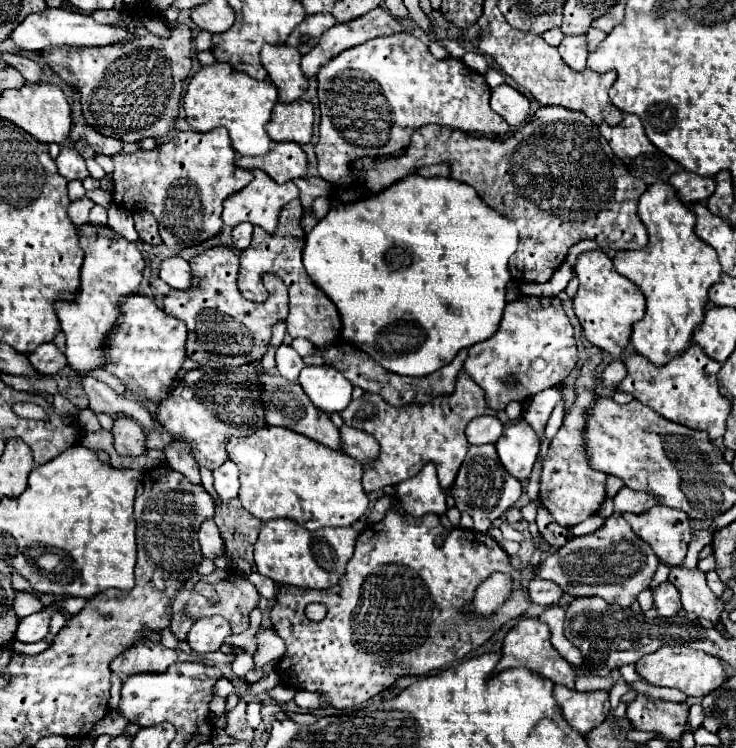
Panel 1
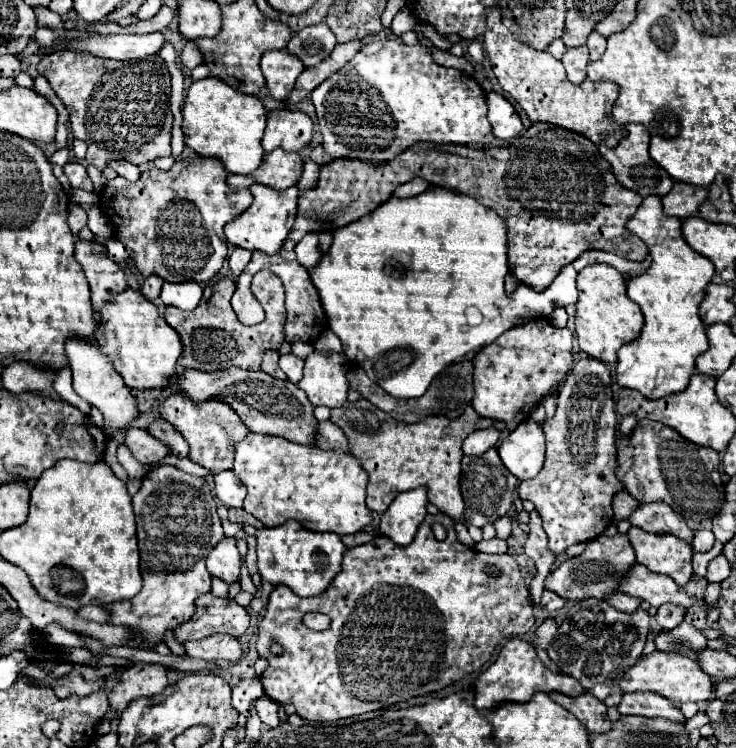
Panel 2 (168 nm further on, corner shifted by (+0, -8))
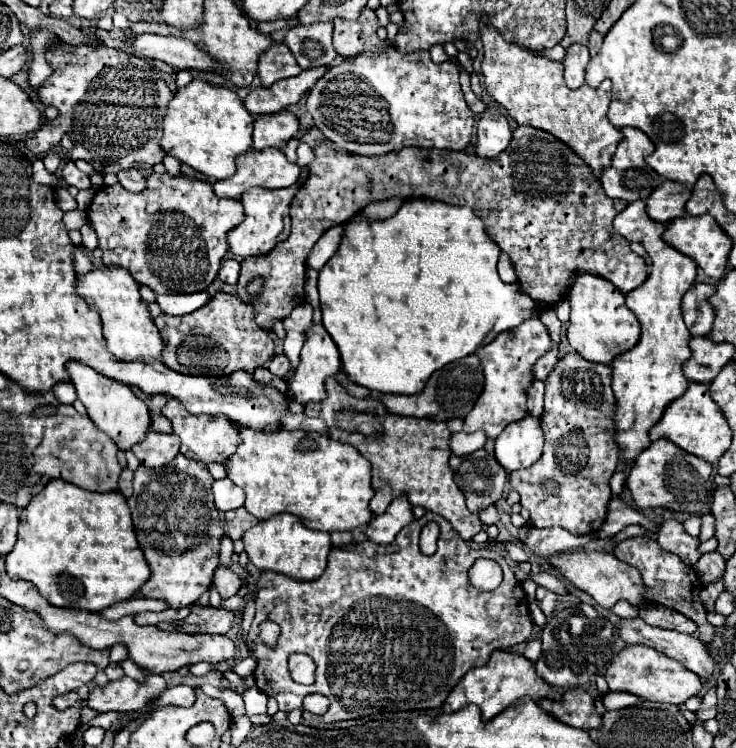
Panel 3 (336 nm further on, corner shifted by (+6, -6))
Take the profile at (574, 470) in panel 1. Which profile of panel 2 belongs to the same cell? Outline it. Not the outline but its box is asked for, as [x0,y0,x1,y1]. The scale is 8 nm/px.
[517,358,623,554]

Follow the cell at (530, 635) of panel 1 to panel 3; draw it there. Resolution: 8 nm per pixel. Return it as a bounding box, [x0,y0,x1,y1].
[445,650,561,720]

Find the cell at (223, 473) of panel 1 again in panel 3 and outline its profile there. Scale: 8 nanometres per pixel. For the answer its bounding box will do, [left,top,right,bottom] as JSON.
[213,478,245,512]

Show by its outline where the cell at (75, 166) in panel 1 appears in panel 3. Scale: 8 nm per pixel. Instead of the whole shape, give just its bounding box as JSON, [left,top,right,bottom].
[63,162,91,190]

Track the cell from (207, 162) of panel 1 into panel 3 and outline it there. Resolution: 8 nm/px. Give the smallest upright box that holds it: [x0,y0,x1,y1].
[87,172,243,294]

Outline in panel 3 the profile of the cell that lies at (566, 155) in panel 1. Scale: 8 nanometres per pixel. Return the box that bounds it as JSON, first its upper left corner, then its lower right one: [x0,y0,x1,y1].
[237,126,647,332]

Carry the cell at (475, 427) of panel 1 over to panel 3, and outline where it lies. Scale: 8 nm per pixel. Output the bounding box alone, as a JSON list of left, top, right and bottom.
[449,430,487,456]

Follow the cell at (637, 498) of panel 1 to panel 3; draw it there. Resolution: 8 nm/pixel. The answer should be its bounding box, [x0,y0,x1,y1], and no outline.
[655,520,699,566]

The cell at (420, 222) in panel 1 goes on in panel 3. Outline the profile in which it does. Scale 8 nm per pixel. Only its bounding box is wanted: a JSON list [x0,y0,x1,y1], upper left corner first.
[319,198,541,394]

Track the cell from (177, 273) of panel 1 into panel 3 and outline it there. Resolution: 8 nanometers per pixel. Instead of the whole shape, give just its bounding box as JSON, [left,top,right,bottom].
[157,292,211,316]

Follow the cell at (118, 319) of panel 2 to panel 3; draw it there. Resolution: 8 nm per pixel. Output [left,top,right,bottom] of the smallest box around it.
[77,266,165,362]

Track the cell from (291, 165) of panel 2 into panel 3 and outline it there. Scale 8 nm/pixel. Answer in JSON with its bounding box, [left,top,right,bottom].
[213,148,301,198]

